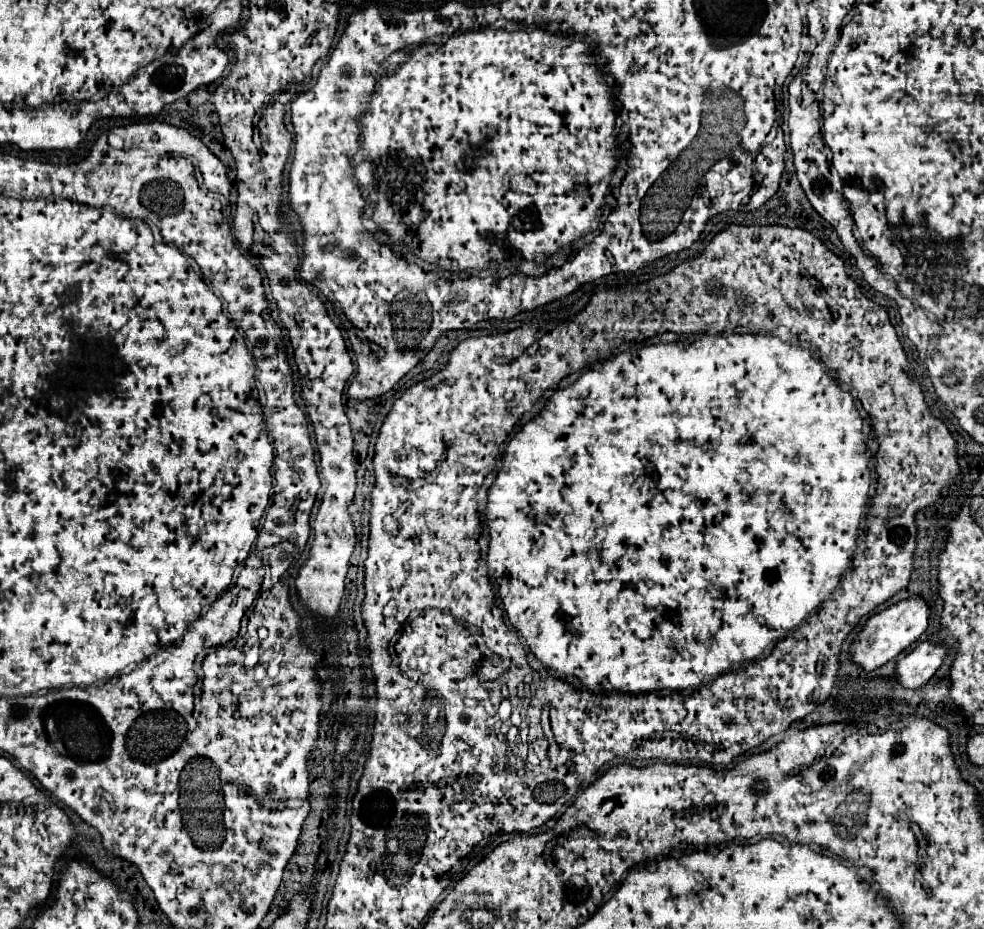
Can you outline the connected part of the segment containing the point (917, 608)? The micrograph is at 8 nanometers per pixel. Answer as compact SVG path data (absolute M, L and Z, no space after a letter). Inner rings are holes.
M912 594L910 598L900 600L888 608L872 614L868 618L866 626L862 628L860 636L852 644L850 660L856 662L858 666L862 666L864 670L880 668L882 664L896 658L902 650L906 650L910 644L914 644L924 634L924 630L928 628L928 616L930 616L930 608L920 594Z

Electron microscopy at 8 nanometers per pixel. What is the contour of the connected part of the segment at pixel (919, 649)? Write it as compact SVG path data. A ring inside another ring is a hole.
M920 642L908 656L904 656L896 666L896 678L906 688L918 688L926 684L936 670L942 666L948 654L948 646L934 642Z

